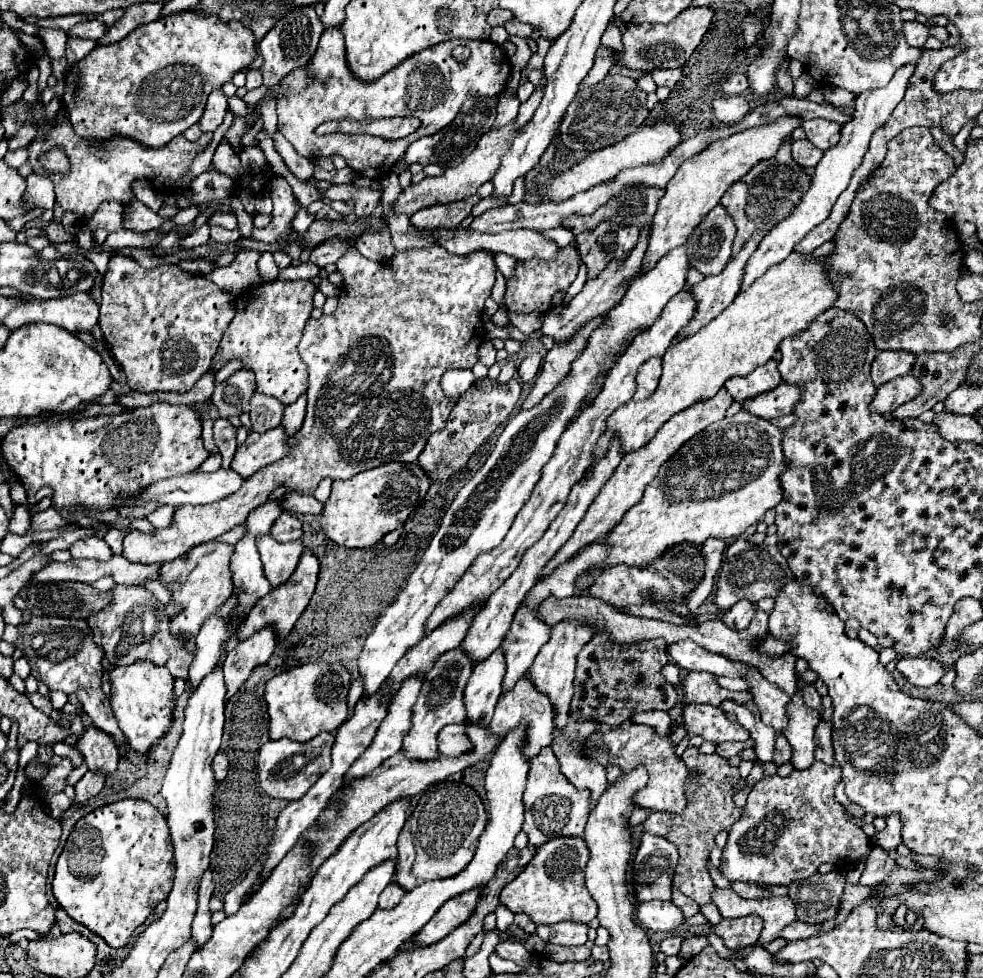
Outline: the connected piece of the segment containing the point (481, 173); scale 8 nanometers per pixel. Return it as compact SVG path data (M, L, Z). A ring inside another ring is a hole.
M514 121L508 123L504 129L496 129L496 131L488 131L480 143L476 145L476 149L458 165L458 167L452 167L452 169L446 169L440 177L426 177L422 179L420 183L416 185L410 185L406 187L396 205L394 205L394 211L396 213L406 213L406 215L412 215L424 207L430 207L430 205L438 205L438 203L452 203L452 201L462 201L470 195L476 193L476 189L490 181L490 175L494 175L494 171L498 171L498 155L502 155L502 151L506 151L506 147L510 145L510 139L514 139L514 135L518 133L518 129L514 127Z

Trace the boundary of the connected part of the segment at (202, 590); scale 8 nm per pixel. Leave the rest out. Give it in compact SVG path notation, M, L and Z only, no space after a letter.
M214 539L198 547L192 547L190 551L186 551L186 555L180 555L178 559L162 565L162 585L166 585L166 589L172 591L172 601L184 607L178 617L172 617L170 631L184 633L188 637L186 649L190 653L194 653L194 635L198 635L200 625L216 611L216 607L221 607L230 597L232 553L234 553L234 545Z

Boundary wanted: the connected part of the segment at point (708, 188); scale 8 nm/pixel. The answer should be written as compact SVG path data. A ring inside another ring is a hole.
M780 117L774 123L740 131L736 135L730 135L728 139L718 139L692 159L684 161L678 173L666 185L666 195L658 203L654 227L648 241L648 251L644 255L644 271L650 271L650 267L654 267L658 259L662 259L662 255L682 245L684 239L690 237L694 227L702 221L702 217L706 217L708 211L720 203L726 189L732 183L740 181L756 163L770 159L770 155L776 155L784 139L790 137L792 131L800 125L802 125L800 117Z

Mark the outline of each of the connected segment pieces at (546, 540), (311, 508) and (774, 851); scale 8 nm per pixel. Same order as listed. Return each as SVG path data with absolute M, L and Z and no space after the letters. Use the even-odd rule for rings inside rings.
M614 443L614 447L610 447L610 451L606 453L606 459L600 459L594 465L594 471L588 473L588 477L584 477L580 483L576 483L570 491L570 497L564 505L564 509L558 513L558 517L554 519L554 523L548 527L546 535L534 543L534 547L530 547L524 555L520 565L516 567L516 571L498 587L498 591L494 591L494 595L490 595L490 601L484 603L484 607L480 609L480 613L472 619L472 625L464 637L464 641L460 643L460 651L464 651L472 665L488 659L502 643L502 635L506 635L506 631L510 629L510 623L514 619L516 609L520 607L520 603L524 601L526 593L530 591L530 587L534 587L538 573L542 571L542 567L554 557L554 553L562 547L562 543L568 541L568 537L574 533L574 527L578 525L578 519L582 519L582 515L586 513L586 507L590 507L590 503L594 501L594 495L598 495L598 491L602 489L602 485L606 483L606 479L610 479L610 475L614 473L614 467L622 461L622 449L618 447L618 443Z
M286 491L284 499L282 499L282 507L284 511L296 513L296 515L320 515L322 513L322 503L318 503L312 495L300 495L294 491Z
M812 763L808 769L804 771L792 771L788 777L764 777L762 781L758 781L752 791L748 793L748 803L746 807L742 809L742 815L740 819L728 829L728 841L726 841L726 847L722 849L722 859L720 859L720 873L728 879L728 881L750 881L750 883L768 883L768 885L790 885L794 879L806 879L810 875L814 875L818 871L818 865L820 863L858 863L862 857L868 857L872 845L870 845L870 839L864 835L864 831L850 823L846 819L846 813L844 813L844 807L834 799L834 789L836 785L840 783L842 775L838 771L838 765L826 765L826 763Z

